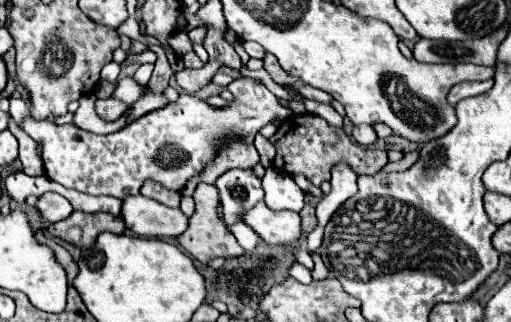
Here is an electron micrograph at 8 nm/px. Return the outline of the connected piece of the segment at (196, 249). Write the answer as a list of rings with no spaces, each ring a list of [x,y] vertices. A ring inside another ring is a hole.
[[[199,182],[195,194],[193,194],[193,200],[195,200],[195,212],[193,216],[189,218],[189,228],[177,238],[179,244],[193,256],[197,258],[201,264],[209,264],[213,258],[239,258],[245,254],[245,250],[239,246],[237,238],[229,232],[227,224],[219,218],[217,214],[217,206],[219,206],[219,192],[213,184],[205,184],[205,182]]]

